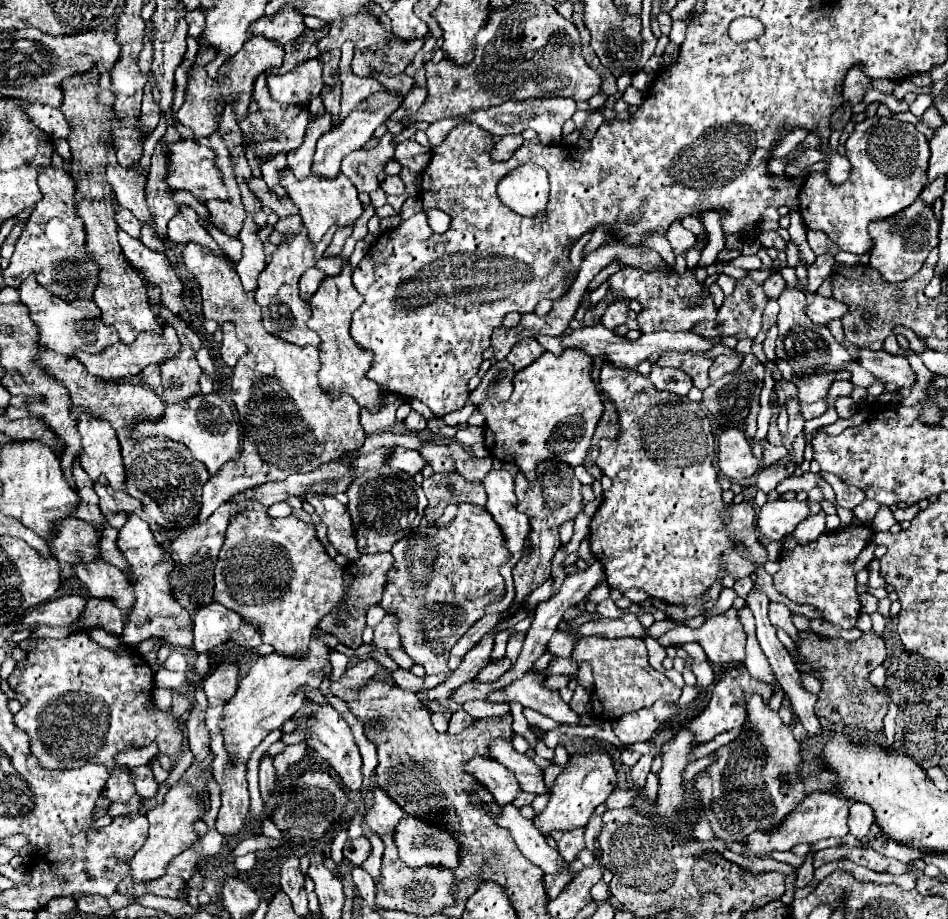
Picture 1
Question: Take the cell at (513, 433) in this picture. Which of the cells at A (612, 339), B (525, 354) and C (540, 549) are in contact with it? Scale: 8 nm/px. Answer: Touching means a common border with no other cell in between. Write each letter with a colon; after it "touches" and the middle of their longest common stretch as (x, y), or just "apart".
A: touches (579, 349)
B: touches (531, 363)
C: touches (539, 464)

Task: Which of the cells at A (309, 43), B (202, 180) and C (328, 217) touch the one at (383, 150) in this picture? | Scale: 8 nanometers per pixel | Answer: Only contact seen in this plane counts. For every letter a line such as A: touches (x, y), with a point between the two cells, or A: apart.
A: apart
B: apart
C: touches (350, 181)

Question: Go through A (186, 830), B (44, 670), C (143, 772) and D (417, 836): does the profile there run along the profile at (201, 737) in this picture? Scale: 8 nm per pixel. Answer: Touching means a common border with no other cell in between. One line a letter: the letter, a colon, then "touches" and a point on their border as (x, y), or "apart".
A: touches (204, 759)
B: touches (184, 731)
C: apart
D: apart

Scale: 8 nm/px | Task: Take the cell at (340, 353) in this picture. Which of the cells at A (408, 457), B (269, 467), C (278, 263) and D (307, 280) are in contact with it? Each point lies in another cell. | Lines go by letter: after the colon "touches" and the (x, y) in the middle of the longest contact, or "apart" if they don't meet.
A: apart
B: touches (326, 391)
C: touches (309, 327)
D: touches (318, 287)

